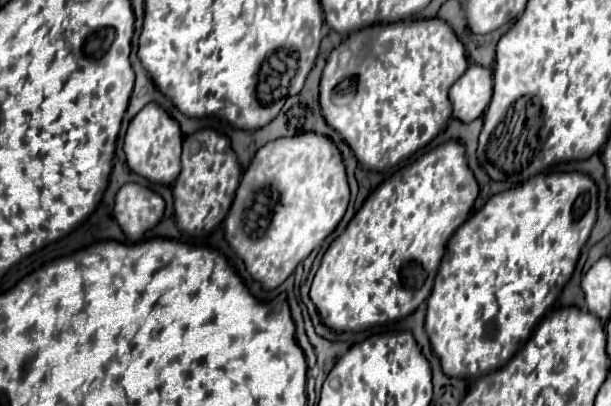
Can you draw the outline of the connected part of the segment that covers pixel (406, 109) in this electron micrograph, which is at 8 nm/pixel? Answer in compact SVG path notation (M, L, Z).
M441 18L415 20L409 24L375 24L363 28L343 40L341 46L327 58L319 86L323 118L343 136L363 168L381 172L425 148L447 126L451 120L451 102L447 92L453 82L465 74L467 66L469 60L463 42L459 42L453 28Z

